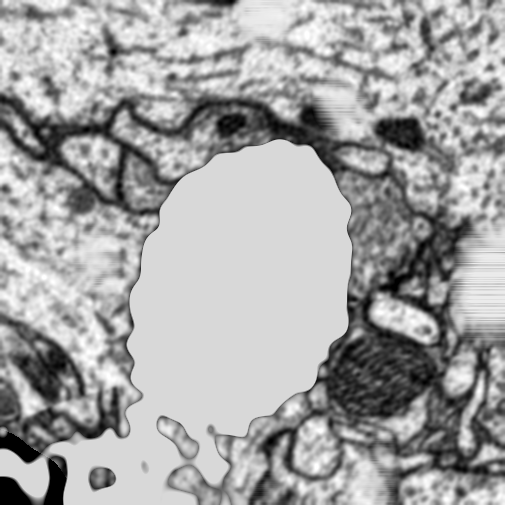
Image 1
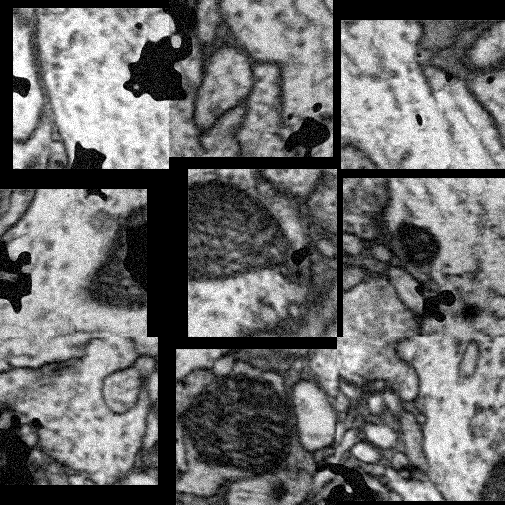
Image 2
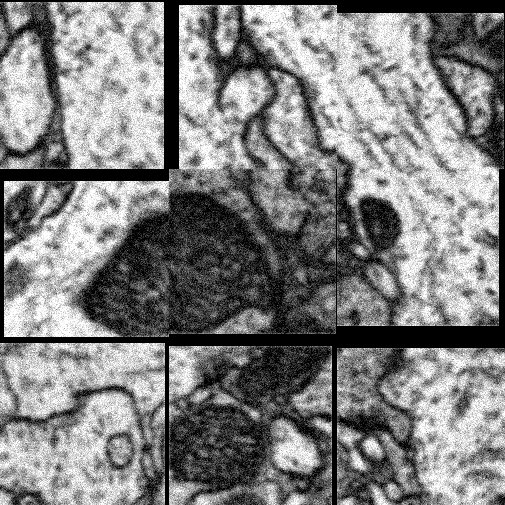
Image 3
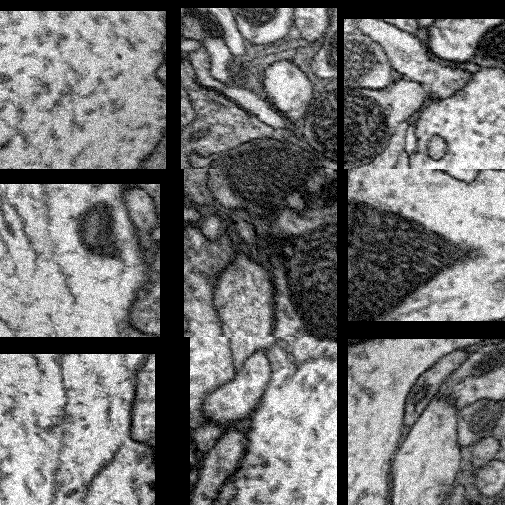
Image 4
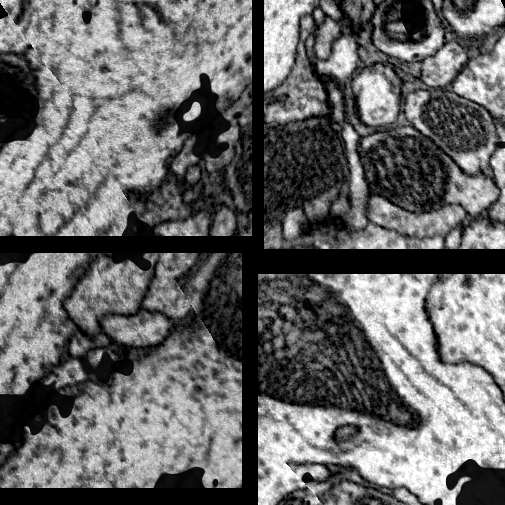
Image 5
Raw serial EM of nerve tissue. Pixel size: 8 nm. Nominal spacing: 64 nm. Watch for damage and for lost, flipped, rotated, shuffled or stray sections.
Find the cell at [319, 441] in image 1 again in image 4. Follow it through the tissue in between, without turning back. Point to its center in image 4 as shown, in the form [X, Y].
[436, 146]

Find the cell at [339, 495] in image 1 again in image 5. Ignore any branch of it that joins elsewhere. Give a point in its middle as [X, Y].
[480, 312]

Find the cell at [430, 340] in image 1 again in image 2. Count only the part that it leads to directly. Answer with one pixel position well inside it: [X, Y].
[317, 422]

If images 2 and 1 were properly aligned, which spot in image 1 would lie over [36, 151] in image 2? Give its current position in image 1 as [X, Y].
[29, 363]

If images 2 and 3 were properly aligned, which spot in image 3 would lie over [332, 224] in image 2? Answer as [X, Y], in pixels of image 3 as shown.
[317, 249]

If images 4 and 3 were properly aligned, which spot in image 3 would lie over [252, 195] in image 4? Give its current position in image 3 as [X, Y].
[295, 313]

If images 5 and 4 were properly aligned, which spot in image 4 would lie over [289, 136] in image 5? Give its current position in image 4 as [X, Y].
[241, 154]

